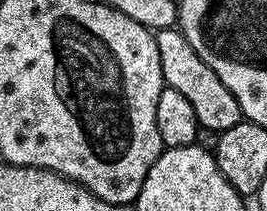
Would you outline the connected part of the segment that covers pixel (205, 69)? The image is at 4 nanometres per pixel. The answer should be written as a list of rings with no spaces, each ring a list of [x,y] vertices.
[[[167,27],[155,32],[155,37],[158,45],[158,61],[162,61],[165,87],[178,89],[178,93],[182,93],[186,101],[190,101],[190,106],[194,109],[200,126],[205,132],[219,133],[226,129],[234,129],[234,125],[242,122],[240,106],[234,93],[230,93],[230,89],[222,85],[218,73],[214,73],[214,69],[210,69],[210,65],[206,65],[206,61],[202,61],[198,53],[194,53],[194,45],[186,41],[180,30],[176,27]]]

